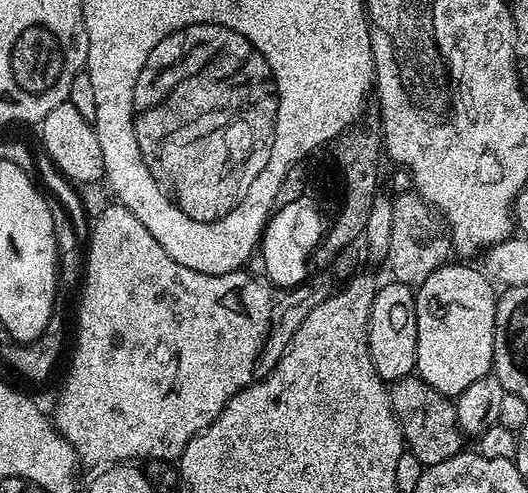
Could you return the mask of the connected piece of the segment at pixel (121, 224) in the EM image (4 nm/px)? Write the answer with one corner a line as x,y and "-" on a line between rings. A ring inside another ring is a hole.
109,204
104,208
99,216
93,219
92,225
88,230
88,239
90,238
90,251
86,254
86,279
82,282
82,299
78,302
78,335
72,338
72,346
74,342
74,355
70,358
70,367
66,370
66,379
62,382
62,391
58,394
58,403
54,406
54,414
52,413
52,421
54,429
61,434
62,438
72,444
72,448
78,453
79,463
83,467
98,466
103,464
126,464
131,460
138,460
134,458
159,458
162,462
170,462
173,460
181,459
184,448
200,433
204,428
208,428
216,420
216,416
220,416
220,412
228,404
228,400
232,400
232,396
236,396
236,392
240,392
246,386
251,384
257,379
270,373
270,369
277,364
278,359
282,357
283,350
290,345
291,338
294,337
295,332
298,330
300,323
308,316
308,312
312,312
312,308
316,308
316,304
320,304
325,298
331,297
332,285
326,278
318,278
311,286
309,284
301,284
295,286
294,289
282,289
276,285
271,285
270,282
263,280
261,277
253,278
250,274
245,274
245,269
239,268
228,272
227,274
205,274
204,272
196,272
192,268
188,268
184,264
180,264
176,260
172,260
172,256
168,256
168,252
164,252
164,248
160,248
160,240
156,240
156,236
152,236
152,232
148,232
148,228
144,228
144,224
140,224
140,220
136,220
136,216
132,216
132,212
124,205

